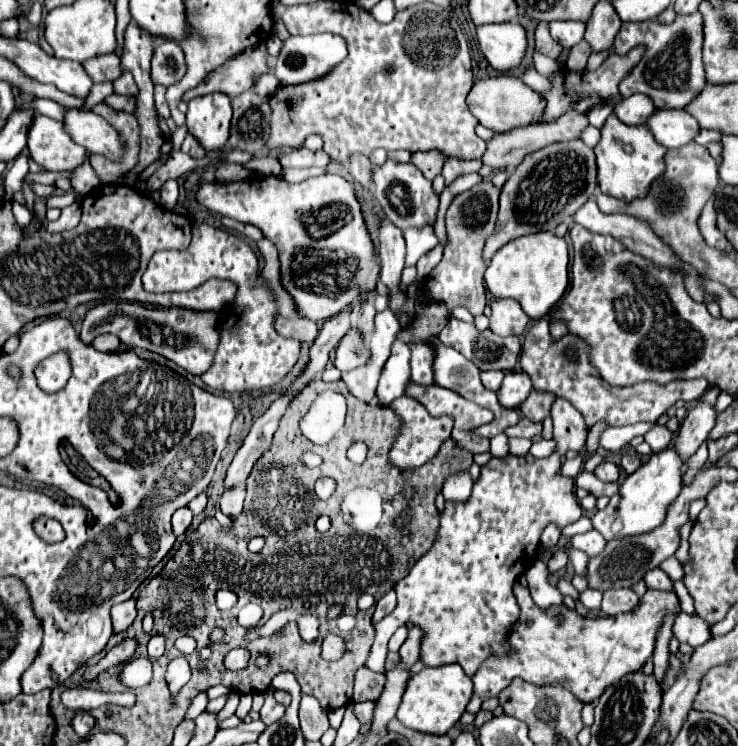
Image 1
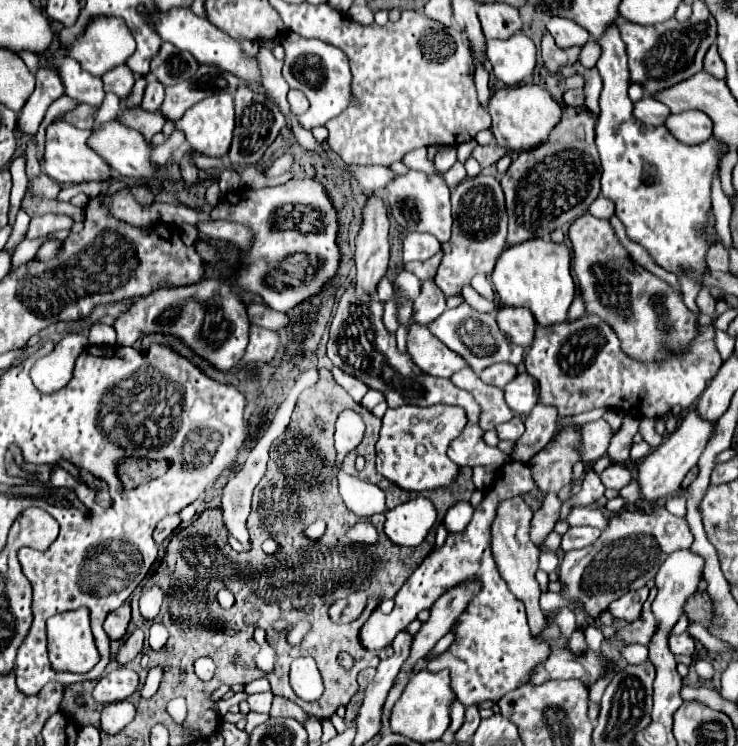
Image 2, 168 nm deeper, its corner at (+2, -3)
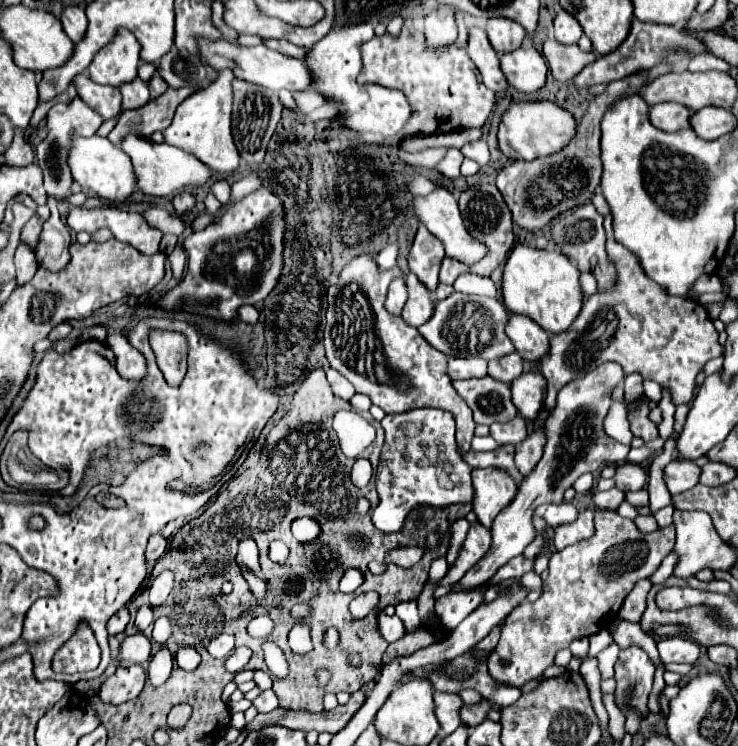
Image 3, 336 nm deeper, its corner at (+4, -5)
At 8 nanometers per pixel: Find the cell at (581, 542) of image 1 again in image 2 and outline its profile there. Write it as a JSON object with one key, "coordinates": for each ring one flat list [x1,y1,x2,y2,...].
{"coordinates":[[578,526,578,528,570,528,564,536,562,536,562,544,560,548,564,552,568,550,576,550,576,548,584,548,592,542,596,542,600,536,600,530,598,528,592,528,592,526]]}

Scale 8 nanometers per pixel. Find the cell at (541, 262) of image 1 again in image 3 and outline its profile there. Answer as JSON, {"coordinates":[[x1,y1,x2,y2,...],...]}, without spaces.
{"coordinates":[[516,244,504,264,502,298,504,306,514,314,530,316,546,332,564,332,582,308,582,292,578,284,578,268,562,252,540,250,528,244]]}

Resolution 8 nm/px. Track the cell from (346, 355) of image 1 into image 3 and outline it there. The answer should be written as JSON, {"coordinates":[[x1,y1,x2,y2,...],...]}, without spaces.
{"coordinates":[[368,254,354,258,344,268,340,280,328,290,328,322,324,332,326,358,334,370,354,384,356,392,368,394,372,404,380,406,384,412,406,412,422,406,450,410,456,418,458,452,464,456,472,450,474,420,472,410,454,392,452,380,444,372,446,356,436,352,416,328,384,308,388,284,398,276,402,276,398,266,382,272]]}

